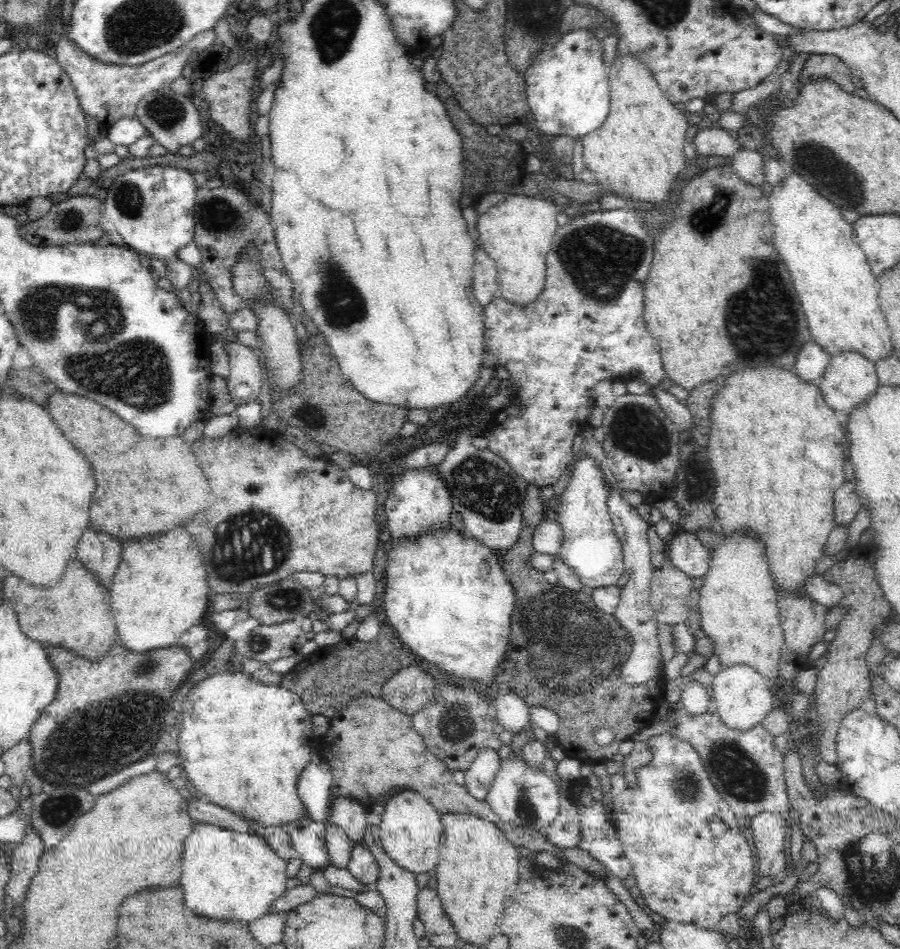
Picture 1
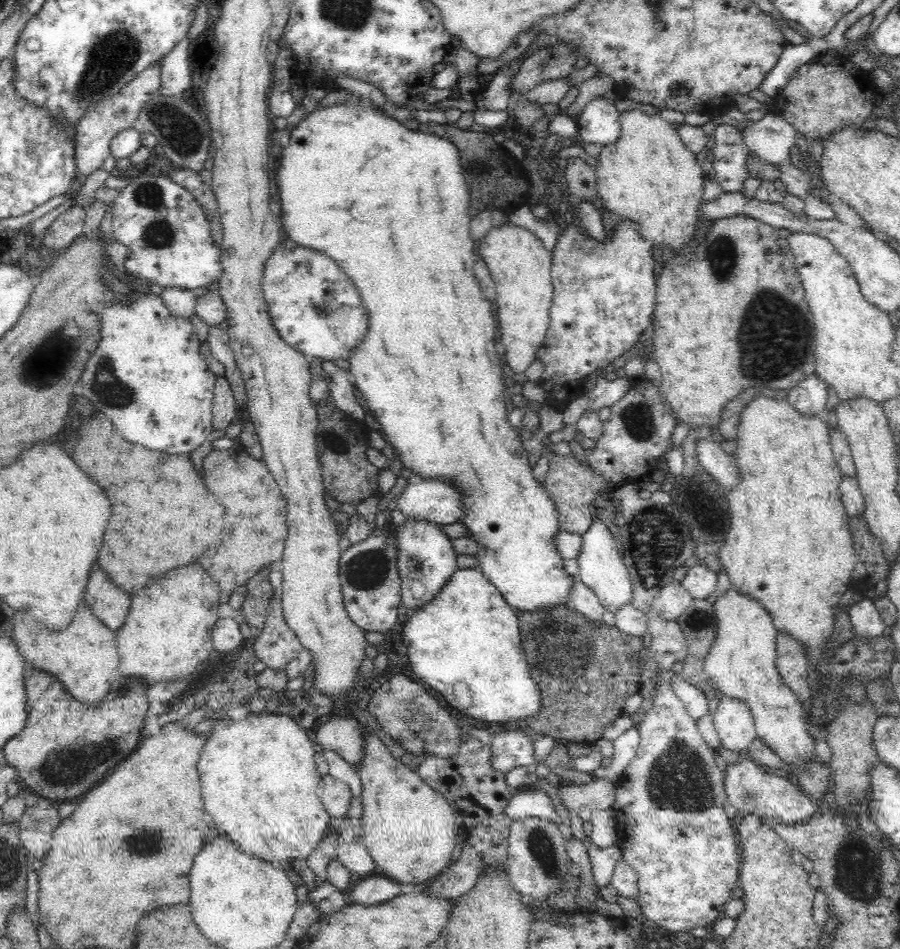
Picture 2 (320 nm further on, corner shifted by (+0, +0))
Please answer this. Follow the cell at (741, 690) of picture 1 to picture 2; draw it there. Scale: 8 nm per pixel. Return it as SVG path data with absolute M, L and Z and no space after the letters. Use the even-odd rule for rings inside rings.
M724 696L712 715L720 747L745 758L746 750L757 737L754 719L746 703Z

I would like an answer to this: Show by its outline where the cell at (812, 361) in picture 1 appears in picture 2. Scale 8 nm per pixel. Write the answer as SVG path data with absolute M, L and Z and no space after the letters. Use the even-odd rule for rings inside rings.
M815 374L790 389L786 398L790 405L803 416L824 417L828 402L827 385Z

